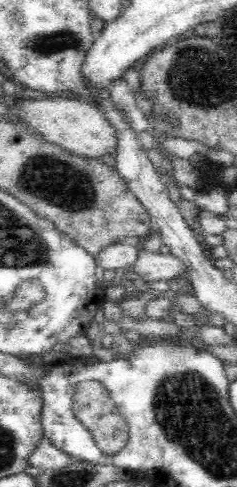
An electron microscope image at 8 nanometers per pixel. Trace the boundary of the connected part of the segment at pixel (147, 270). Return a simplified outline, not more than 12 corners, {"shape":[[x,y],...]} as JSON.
{"shape":[[147,252],[131,267],[141,282],[183,276],[187,263],[172,252]]}

